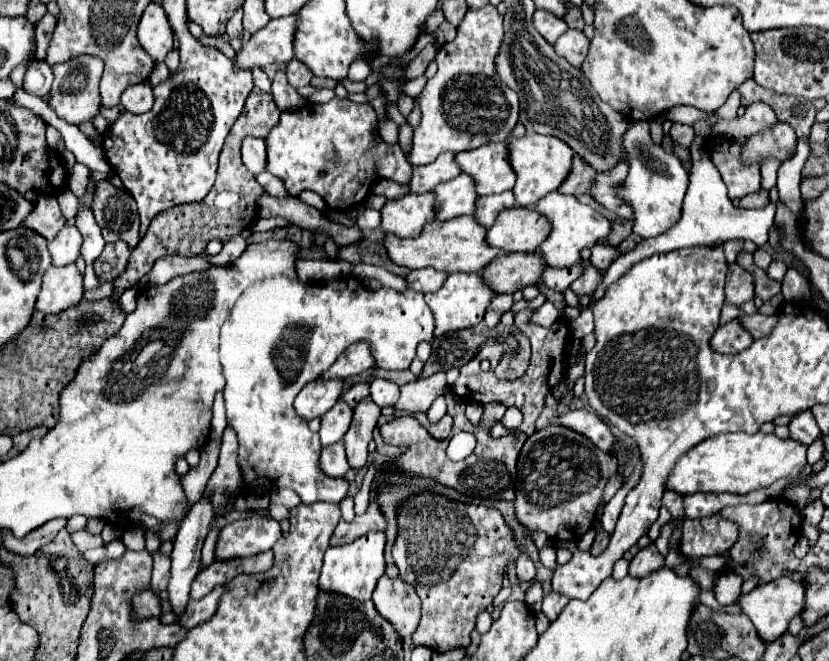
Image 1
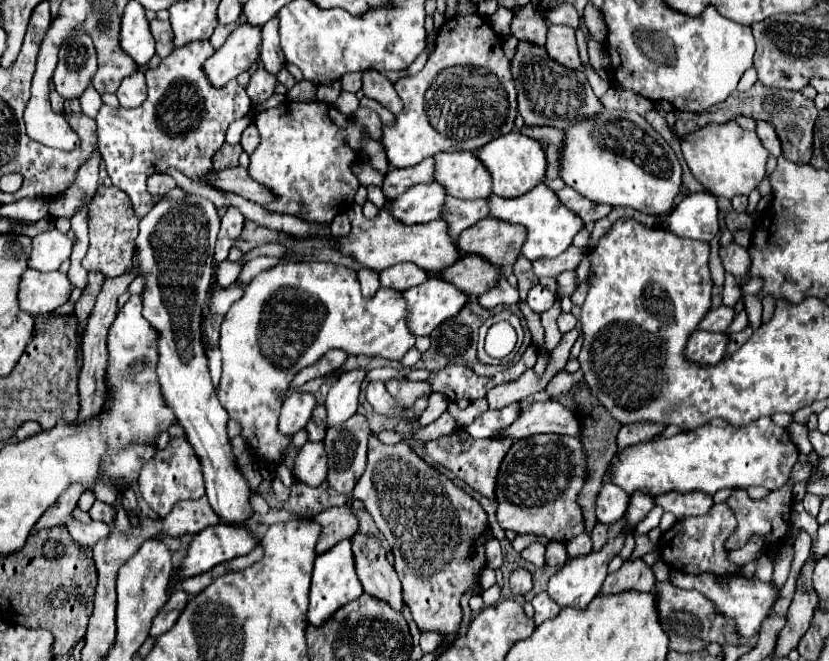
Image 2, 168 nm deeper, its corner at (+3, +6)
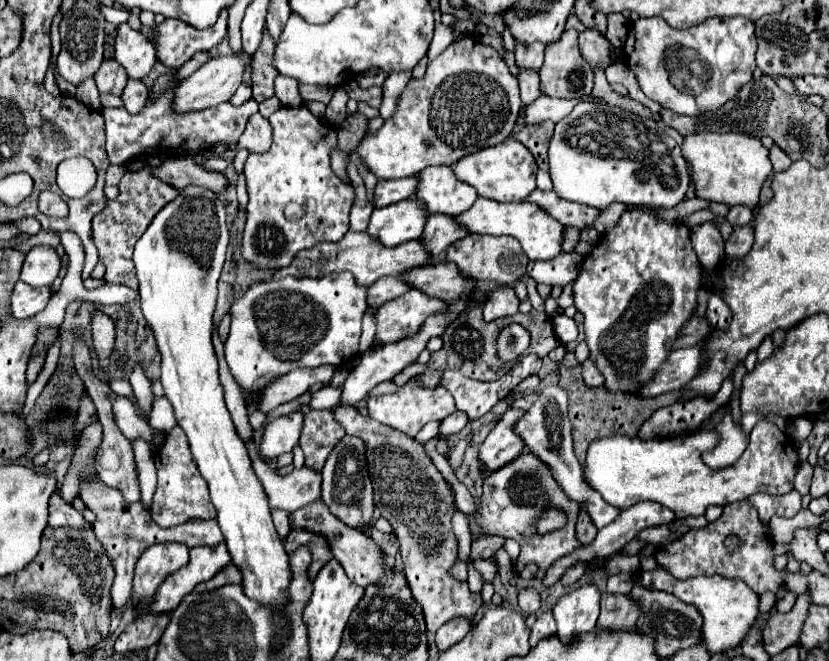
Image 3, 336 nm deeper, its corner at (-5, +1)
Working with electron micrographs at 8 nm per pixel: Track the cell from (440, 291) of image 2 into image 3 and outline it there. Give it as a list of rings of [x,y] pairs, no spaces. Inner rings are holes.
[[[408,290],[404,296],[376,308],[374,340],[386,344],[408,338],[420,330],[420,326],[432,312],[440,312],[442,308],[442,300],[430,298],[420,290]]]

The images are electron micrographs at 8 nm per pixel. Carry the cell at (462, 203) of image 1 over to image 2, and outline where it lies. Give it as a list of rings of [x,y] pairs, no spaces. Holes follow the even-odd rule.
[[[424,183],[408,189],[392,203],[392,215],[402,223],[430,223],[440,219],[444,199],[444,187],[440,183]]]

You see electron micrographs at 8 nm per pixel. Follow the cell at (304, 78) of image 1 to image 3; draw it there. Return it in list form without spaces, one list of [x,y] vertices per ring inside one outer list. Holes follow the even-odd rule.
[[[278,76],[274,82],[274,90],[276,90],[276,98],[282,102],[282,106],[296,106],[302,102],[300,92],[298,92],[298,82],[294,78]]]

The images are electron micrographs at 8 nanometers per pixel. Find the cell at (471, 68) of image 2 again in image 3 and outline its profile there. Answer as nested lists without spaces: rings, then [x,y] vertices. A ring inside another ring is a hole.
[[[466,36],[456,44],[450,44],[438,58],[428,62],[424,78],[410,78],[398,98],[394,116],[388,118],[378,132],[366,134],[356,152],[362,166],[370,170],[378,180],[408,178],[428,166],[452,166],[456,160],[472,152],[504,142],[516,126],[520,104],[518,80],[510,74],[506,62],[494,48],[478,42],[472,36]],[[424,140],[430,140],[432,148],[426,146]]]

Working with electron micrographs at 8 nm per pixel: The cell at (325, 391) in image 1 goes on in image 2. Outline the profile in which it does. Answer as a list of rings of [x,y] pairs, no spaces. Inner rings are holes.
[[[294,391],[290,397],[286,397],[282,405],[282,413],[280,413],[280,423],[278,423],[280,433],[294,435],[296,431],[304,429],[316,405],[318,401],[312,393]]]

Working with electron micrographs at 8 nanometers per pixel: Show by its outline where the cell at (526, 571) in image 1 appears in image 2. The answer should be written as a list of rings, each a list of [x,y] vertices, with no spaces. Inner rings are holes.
[[[514,569],[512,575],[510,575],[510,589],[512,593],[516,595],[524,595],[526,591],[532,589],[532,577],[530,577],[530,571],[528,569]]]

